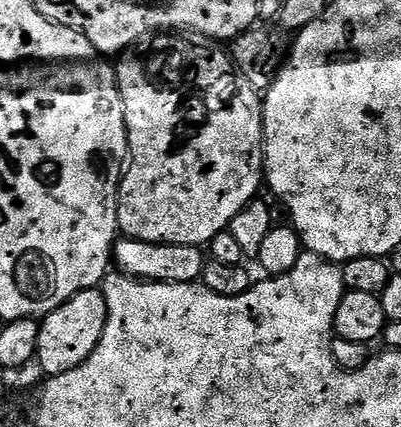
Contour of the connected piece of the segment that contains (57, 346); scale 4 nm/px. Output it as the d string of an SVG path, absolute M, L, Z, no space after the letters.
M100 289L84 291L71 297L59 309L40 320L37 342L36 366L41 366L46 376L62 375L87 361L103 337L107 325L107 301Z

